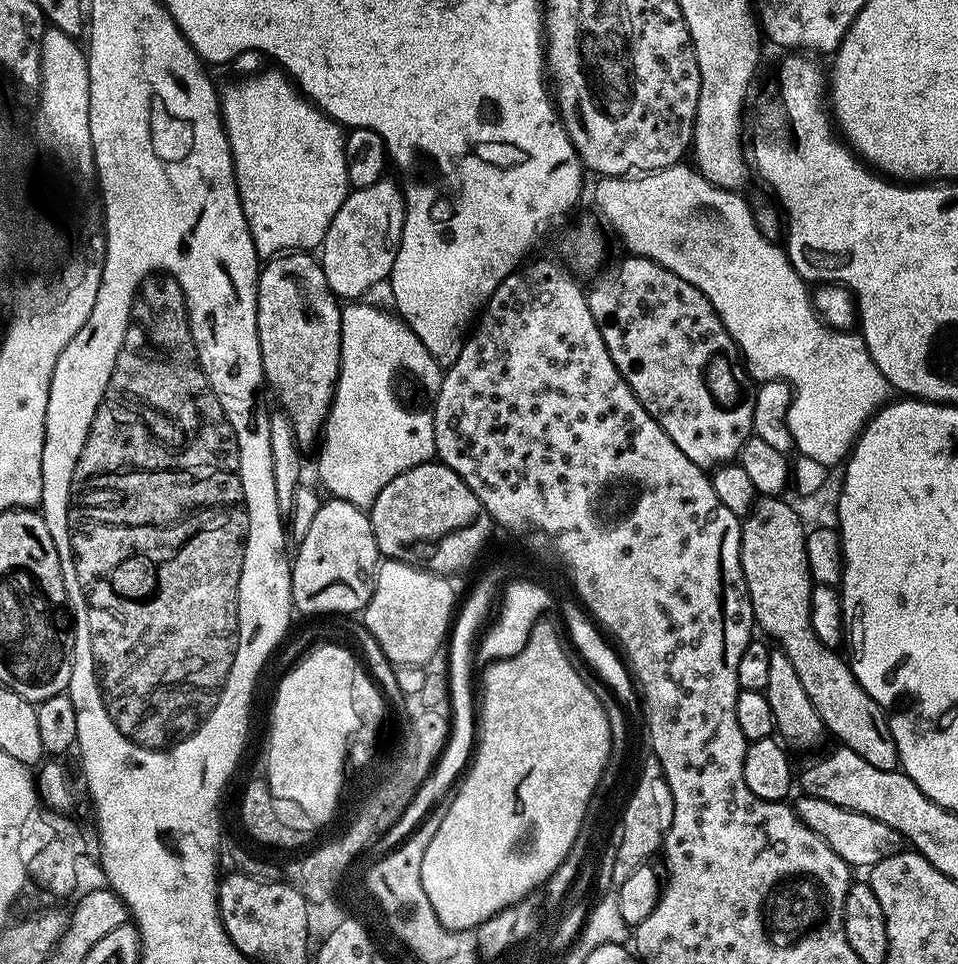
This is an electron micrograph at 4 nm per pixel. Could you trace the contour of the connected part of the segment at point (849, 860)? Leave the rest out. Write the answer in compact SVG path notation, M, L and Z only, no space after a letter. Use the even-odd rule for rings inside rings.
M800 794L794 800L794 807L798 818L806 822L806 826L810 826L810 830L814 830L814 834L818 834L818 838L822 838L822 842L826 842L826 846L830 846L830 850L834 850L834 854L838 854L838 858L842 858L842 862L846 862L853 870L870 870L878 862L882 862L882 858L890 858L901 851L902 837L890 830L886 822L878 822L878 818L834 806L834 802L826 802L826 798L807 794Z

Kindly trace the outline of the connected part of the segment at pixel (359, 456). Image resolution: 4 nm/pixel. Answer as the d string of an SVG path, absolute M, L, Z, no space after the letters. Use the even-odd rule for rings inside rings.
M368 302L345 303L340 314L340 376L336 380L336 393L332 399L332 408L328 411L328 421L324 423L322 439L318 444L320 457L316 460L316 472L320 475L322 483L340 484L340 492L338 492L339 499L368 510L371 509L374 498L378 498L378 494L382 494L382 486L386 486L386 482L394 482L394 478L398 478L398 474L402 474L414 466L429 463L436 454L436 447L434 446L434 422L432 421L431 411L424 410L424 412L419 412L416 408L407 408L396 397L396 375L399 372L409 372L414 379L420 380L422 387L435 390L440 386L442 369L440 365L434 362L434 358L430 358L430 350L426 350L426 346L422 346L422 342L408 329L407 324L404 323L399 315L393 314L391 311L389 311L390 313L383 312L382 309L375 308L372 304L364 303Z

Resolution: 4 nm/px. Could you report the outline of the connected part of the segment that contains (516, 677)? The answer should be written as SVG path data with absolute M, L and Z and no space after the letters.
M537 622L532 631L527 633L520 650L503 660L494 660L483 669L484 672L484 717L478 720L478 743L470 760L470 767L463 773L456 797L448 800L446 818L442 818L442 826L438 826L438 834L430 838L430 846L426 846L426 854L422 858L422 890L426 890L426 898L430 898L430 906L438 914L442 926L452 928L456 932L476 930L480 924L508 907L526 901L533 895L535 888L543 889L555 871L562 866L570 854L578 837L579 827L582 826L583 815L586 814L587 804L598 786L600 777L607 766L611 754L611 724L602 703L594 696L594 692L582 682L579 670L570 657L564 653L564 644L556 637L556 632L545 622Z

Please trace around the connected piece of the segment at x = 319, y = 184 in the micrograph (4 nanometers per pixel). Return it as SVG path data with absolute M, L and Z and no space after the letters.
M275 71L260 72L222 92L224 129L232 151L238 194L254 238L256 254L261 258L293 250L319 249L334 214L338 214L350 191L346 174L345 129L312 101L301 96L300 89L283 71Z

